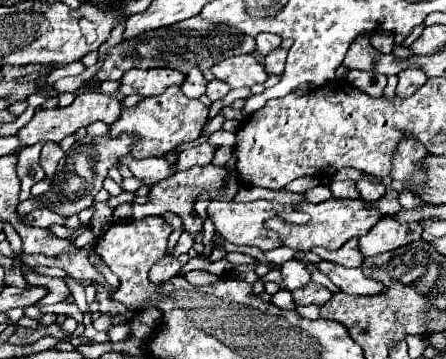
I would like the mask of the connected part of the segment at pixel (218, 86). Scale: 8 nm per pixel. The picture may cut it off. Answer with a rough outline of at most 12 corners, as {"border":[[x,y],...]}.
{"border":[[218,79],[208,81],[210,101],[224,99],[230,87]]}

